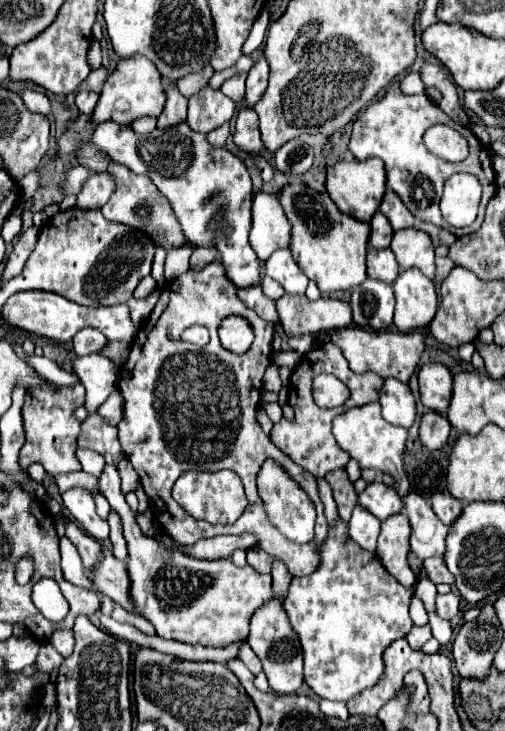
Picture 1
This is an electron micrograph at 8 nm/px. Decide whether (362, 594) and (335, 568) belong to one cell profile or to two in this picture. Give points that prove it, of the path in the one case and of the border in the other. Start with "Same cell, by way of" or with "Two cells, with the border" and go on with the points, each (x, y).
Same cell, by way of (354, 576)

